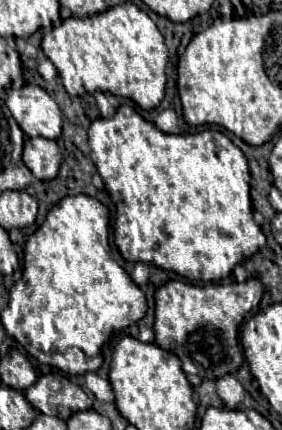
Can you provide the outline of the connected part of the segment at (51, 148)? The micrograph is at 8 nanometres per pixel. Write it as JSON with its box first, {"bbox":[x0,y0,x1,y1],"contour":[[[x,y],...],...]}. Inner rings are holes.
{"bbox":[23,137,61,181],"contour":[[[29,137],[25,141],[23,149],[23,161],[31,169],[31,173],[41,179],[49,181],[57,175],[59,165],[61,165],[61,151],[55,141],[45,139],[45,137]]]}

